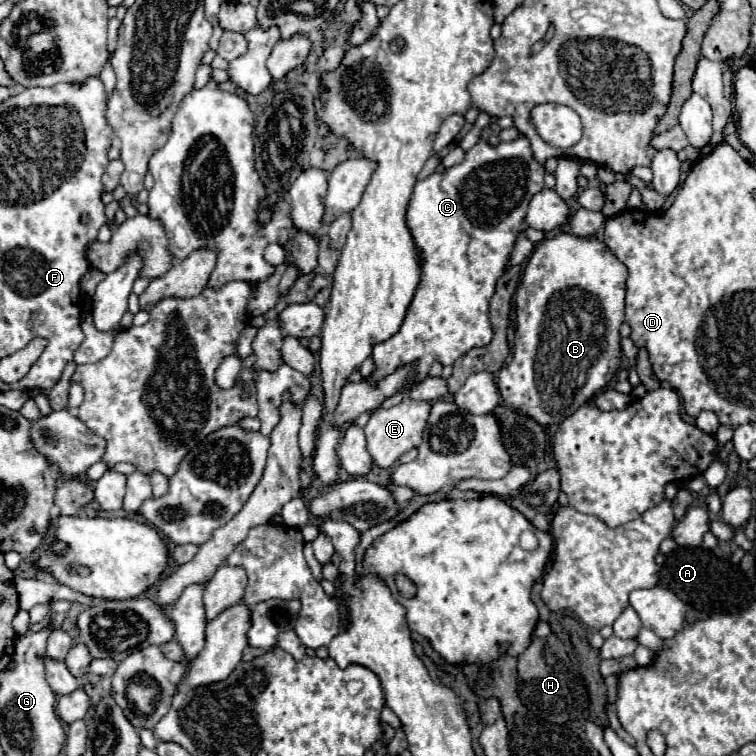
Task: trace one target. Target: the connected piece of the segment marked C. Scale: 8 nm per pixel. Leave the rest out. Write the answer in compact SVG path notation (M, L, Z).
M519 137L509 143L499 143L497 147L479 141L465 153L463 163L441 173L433 173L423 181L417 181L407 205L405 219L413 243L419 251L421 281L407 307L407 315L399 331L387 341L373 347L371 359L375 363L375 371L367 377L369 383L385 379L403 365L415 365L413 377L407 379L401 389L411 391L429 377L429 369L435 361L439 361L441 365L453 365L465 351L489 343L489 339L493 337L493 331L489 327L489 299L495 291L497 279L505 271L517 233L523 229L529 199L543 189L543 177L545 167L533 159L529 141L525 137Z

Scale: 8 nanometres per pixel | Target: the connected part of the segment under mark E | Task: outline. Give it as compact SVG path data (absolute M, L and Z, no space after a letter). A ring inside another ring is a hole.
M403 399L399 405L391 409L375 409L371 419L365 425L365 437L367 437L367 451L373 459L373 465L381 469L389 469L399 461L403 453L409 449L417 447L421 443L421 431L425 429L427 417L429 417L429 407L431 403L427 401L413 401L413 399Z

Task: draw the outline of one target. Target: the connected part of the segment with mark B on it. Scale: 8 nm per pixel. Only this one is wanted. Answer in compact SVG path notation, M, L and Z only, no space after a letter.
M559 233L557 237L545 237L543 241L535 243L525 267L523 267L523 277L521 283L515 291L515 345L513 345L513 361L505 367L499 369L497 373L497 389L507 405L513 405L521 413L533 417L539 425L549 427L549 425L559 425L565 421L569 415L573 415L579 407L587 405L597 393L601 393L607 383L615 377L619 365L621 365L621 337L619 337L619 327L623 323L623 309L625 309L625 281L627 281L627 267L613 255L613 251L599 241L595 235L593 237L577 237L571 233Z

